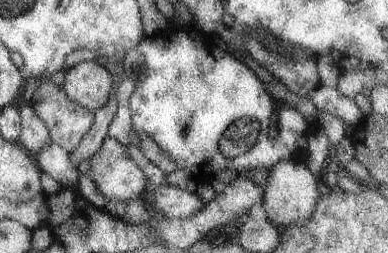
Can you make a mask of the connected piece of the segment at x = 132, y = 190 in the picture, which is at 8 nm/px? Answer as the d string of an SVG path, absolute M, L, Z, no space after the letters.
M108 136L90 162L87 175L109 202L134 199L149 185L144 172L128 155L125 146Z

